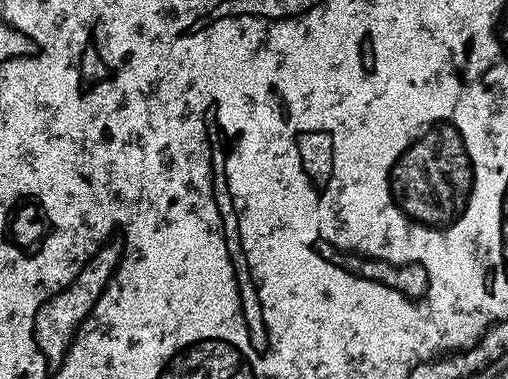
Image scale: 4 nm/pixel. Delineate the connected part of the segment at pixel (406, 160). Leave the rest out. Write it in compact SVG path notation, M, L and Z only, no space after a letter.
M450 116L426 120L426 124L406 140L406 148L398 148L398 156L394 156L390 168L386 168L386 192L390 192L390 204L398 208L398 216L402 216L406 224L426 228L426 232L450 232L450 228L458 228L458 224L466 220L470 204L474 204L474 188L478 188L478 168L474 168L474 156L470 156L470 144L466 144L462 128L458 128Z

